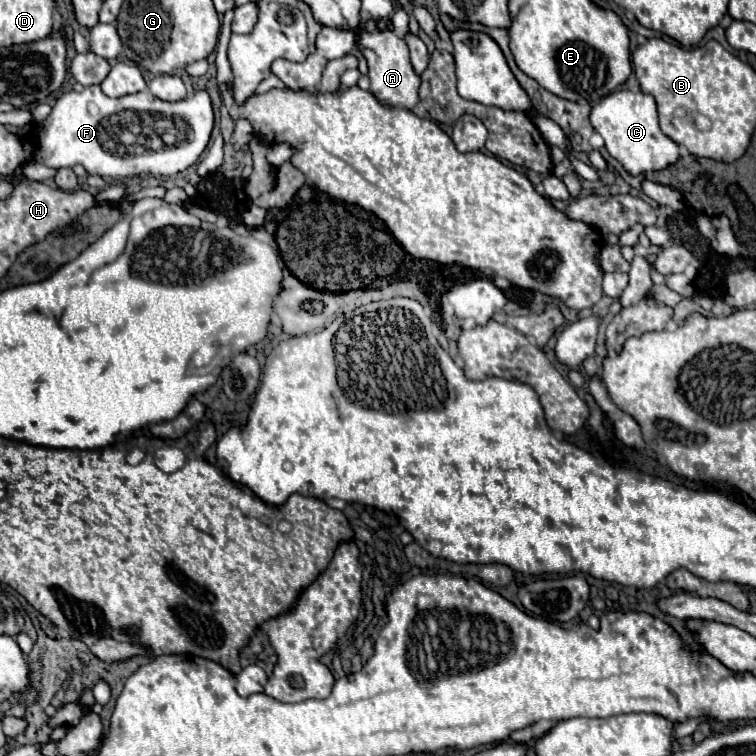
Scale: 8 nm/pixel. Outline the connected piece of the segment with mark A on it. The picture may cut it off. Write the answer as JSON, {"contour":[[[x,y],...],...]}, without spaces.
{"contour":[[[358,30],[360,36],[360,50],[368,60],[370,68],[370,92],[376,96],[376,100],[384,106],[394,106],[394,108],[406,108],[414,110],[414,106],[420,102],[418,98],[418,88],[420,88],[420,76],[414,72],[408,56],[408,46],[402,38],[398,38],[394,32],[384,30],[384,32],[362,32]]]}

